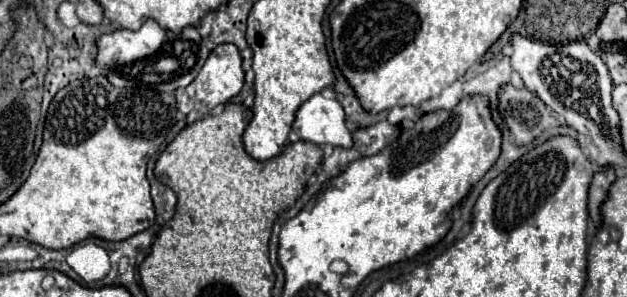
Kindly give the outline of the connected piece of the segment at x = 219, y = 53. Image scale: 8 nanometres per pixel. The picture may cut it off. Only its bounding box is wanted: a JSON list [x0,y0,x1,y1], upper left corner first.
[175,43,245,113]

